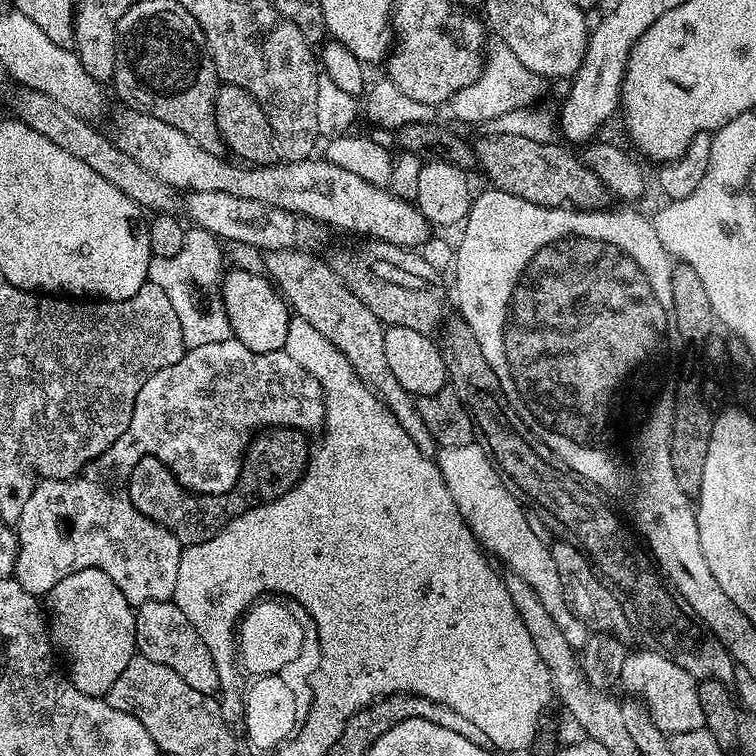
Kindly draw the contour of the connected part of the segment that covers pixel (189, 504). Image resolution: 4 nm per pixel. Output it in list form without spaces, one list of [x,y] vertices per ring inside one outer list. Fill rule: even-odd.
[[[266,428],[257,432],[248,443],[236,485],[229,492],[200,494],[195,498],[187,490],[148,492],[149,461],[139,460],[128,479],[128,497],[142,515],[170,530],[181,546],[201,544],[217,536],[235,516],[268,500],[276,500],[300,481],[304,469],[308,467],[310,455],[310,443],[304,436],[307,435],[298,428]]]

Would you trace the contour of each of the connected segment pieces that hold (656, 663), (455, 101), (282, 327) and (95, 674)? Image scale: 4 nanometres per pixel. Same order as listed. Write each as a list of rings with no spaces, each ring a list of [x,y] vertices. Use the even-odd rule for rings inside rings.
[[[629,651],[622,665],[620,684],[635,699],[643,702],[654,718],[654,726],[669,734],[682,734],[686,730],[705,727],[702,702],[698,702],[697,681],[683,663],[667,654],[643,656],[640,652]]]
[[[499,42],[493,43],[484,57],[482,74],[466,90],[458,90],[450,101],[450,109],[458,119],[468,124],[480,124],[499,118],[502,114],[510,114],[510,110],[533,107],[544,96],[545,77],[539,76],[514,55],[510,46]]]
[[[229,271],[223,277],[221,294],[226,315],[235,340],[255,352],[278,352],[283,349],[288,331],[294,326],[294,316],[275,283],[267,275],[259,275],[251,276],[248,272]]]
[[[97,568],[66,574],[58,586],[51,588],[46,597],[46,623],[55,651],[62,660],[64,655],[68,679],[82,694],[107,697],[118,674],[137,655],[134,606],[114,586],[110,574]]]

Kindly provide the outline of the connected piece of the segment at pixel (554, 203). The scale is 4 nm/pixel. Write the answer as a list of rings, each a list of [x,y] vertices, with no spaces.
[[[484,134],[480,141],[475,141],[476,162],[479,171],[484,171],[484,176],[489,180],[491,187],[498,192],[515,194],[526,202],[534,202],[543,208],[562,208],[571,206],[581,210],[600,210],[610,200],[608,187],[601,182],[598,174],[589,168],[583,159],[580,160],[563,143],[534,142],[534,138],[514,138],[514,134],[498,134],[497,136]]]

